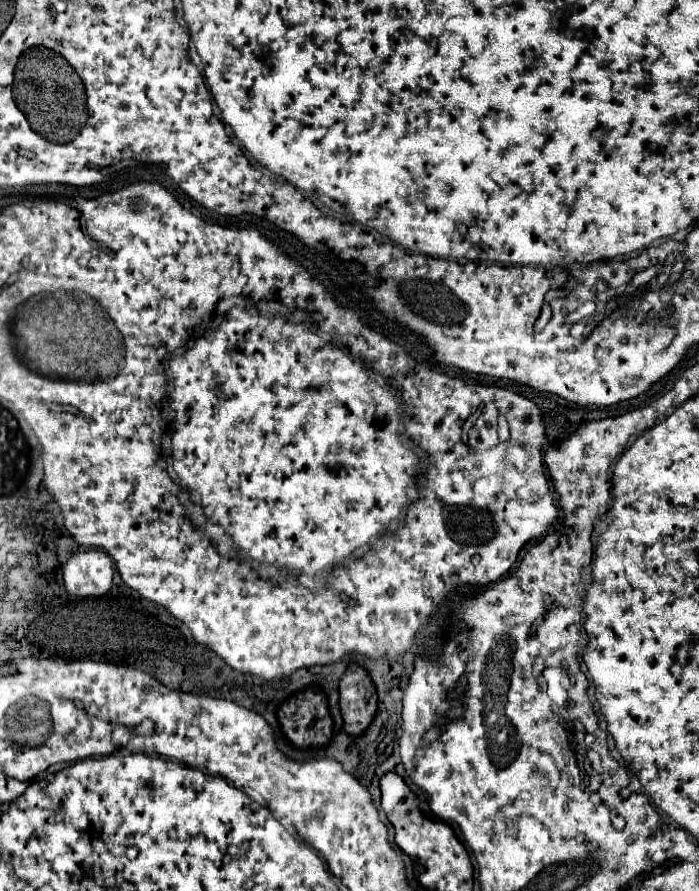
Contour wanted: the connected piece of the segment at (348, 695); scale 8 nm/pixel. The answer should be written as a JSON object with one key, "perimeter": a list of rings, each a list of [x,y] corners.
{"perimeter":[[[354,663],[340,679],[340,711],[350,737],[360,737],[376,715],[376,689],[368,673]]]}

